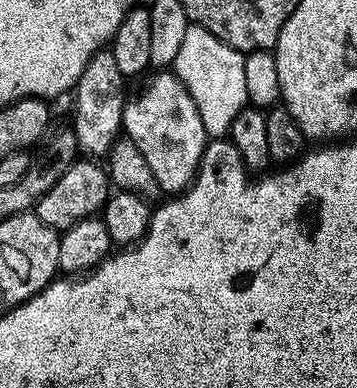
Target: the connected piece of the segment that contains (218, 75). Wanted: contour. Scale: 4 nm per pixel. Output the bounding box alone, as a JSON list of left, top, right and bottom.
[173,24,248,137]

